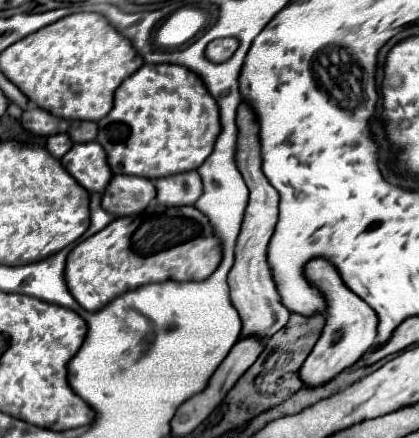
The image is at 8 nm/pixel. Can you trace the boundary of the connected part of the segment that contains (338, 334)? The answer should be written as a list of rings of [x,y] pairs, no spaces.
[[[321,258],[309,262],[307,274],[309,278],[313,278],[313,282],[317,282],[317,286],[321,286],[321,290],[325,290],[325,296],[329,298],[327,324],[323,328],[323,334],[299,372],[305,386],[317,388],[331,382],[337,374],[357,364],[373,348],[377,336],[377,314],[341,282],[337,270],[329,266],[329,262],[321,262]]]

